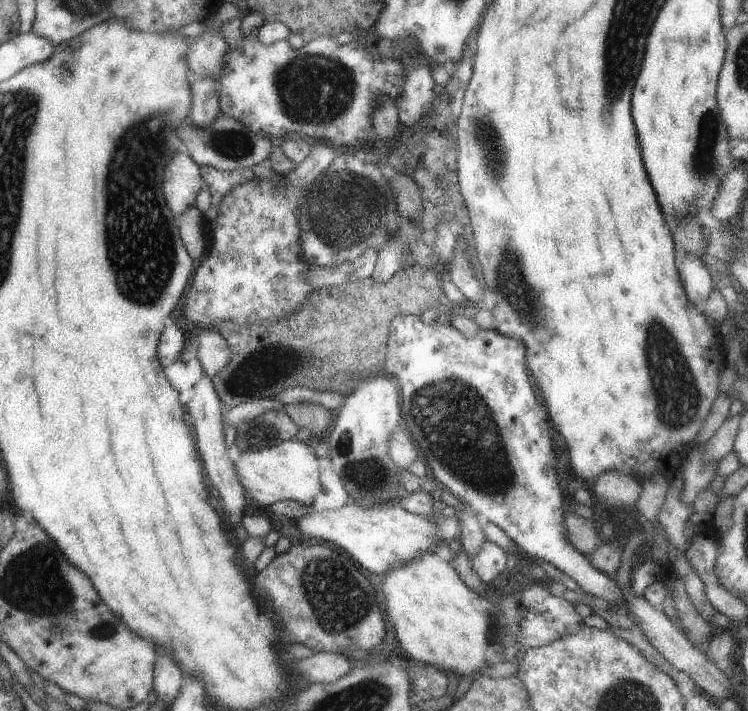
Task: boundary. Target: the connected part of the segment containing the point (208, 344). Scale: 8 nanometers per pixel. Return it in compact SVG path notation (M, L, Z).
M199 330L194 337L196 343L196 358L202 367L203 374L209 379L220 372L230 359L230 350L226 341L217 330Z

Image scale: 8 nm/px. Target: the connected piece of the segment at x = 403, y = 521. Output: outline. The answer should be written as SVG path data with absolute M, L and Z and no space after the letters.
M348 502L341 508L333 510L308 512L295 520L295 528L305 543L318 542L328 544L347 554L363 570L381 574L417 554L433 551L439 553L435 546L434 525L426 519L400 510L395 504L381 504L375 507Z

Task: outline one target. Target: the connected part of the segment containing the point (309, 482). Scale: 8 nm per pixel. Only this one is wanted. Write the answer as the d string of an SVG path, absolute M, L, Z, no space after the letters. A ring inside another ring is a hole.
M288 439L269 447L247 447L232 453L234 474L245 497L261 508L269 508L271 504L283 500L296 500L307 507L311 506L314 498L320 496L321 490L317 458L312 452L312 444Z

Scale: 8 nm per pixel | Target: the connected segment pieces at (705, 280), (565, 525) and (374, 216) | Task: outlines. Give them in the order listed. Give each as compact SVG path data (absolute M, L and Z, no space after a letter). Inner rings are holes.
M685 253L677 263L678 276L687 299L700 308L712 290L710 275L697 255Z
M574 513L562 514L562 528L567 543L583 557L589 555L602 542L597 529L589 519L581 518Z
M357 151L336 156L306 188L296 206L300 260L307 265L337 267L368 249L377 250L397 230L395 202L377 168L378 159Z

